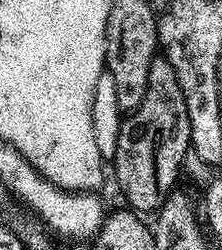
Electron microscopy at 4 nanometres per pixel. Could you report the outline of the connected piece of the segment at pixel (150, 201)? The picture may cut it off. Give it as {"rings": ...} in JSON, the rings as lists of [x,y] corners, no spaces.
{"rings":[[[157,57],[150,61],[150,81],[146,85],[146,97],[142,97],[142,105],[138,105],[138,109],[127,112],[120,120],[120,132],[118,133],[118,149],[114,166],[116,166],[116,183],[120,186],[120,191],[124,194],[124,199],[129,208],[137,213],[155,213],[160,210],[160,206],[166,201],[166,197],[171,195],[174,188],[177,186],[176,178],[182,175],[184,158],[190,149],[192,138],[190,137],[190,117],[186,117],[186,101],[182,97],[182,89],[178,89],[178,76],[174,73],[174,65],[170,65],[170,61],[166,61],[162,57]]]}

